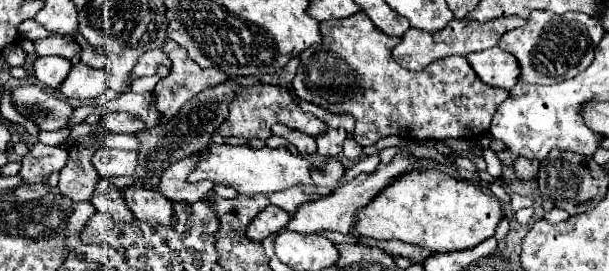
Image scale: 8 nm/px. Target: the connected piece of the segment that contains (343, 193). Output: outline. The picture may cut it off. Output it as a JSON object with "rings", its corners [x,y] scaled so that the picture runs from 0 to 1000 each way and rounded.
{"rings":[[[650,568],[640,605],[624,598],[624,613],[614,635],[588,642],[568,686],[558,686],[545,723],[493,753],[470,841],[479,849],[479,856],[493,856],[493,863],[529,863],[535,849],[548,849],[548,856],[558,856],[558,863],[575,863],[578,834],[581,834],[581,790],[585,790],[588,760],[598,760],[601,745],[608,745],[608,731],[614,731],[614,716],[621,701],[627,701],[627,686],[634,686],[634,672],[640,672],[640,657],[647,657],[647,642],[660,642],[660,627],[686,627],[686,620],[690,620],[686,598],[677,598],[673,583],[663,583],[663,576]]]}

